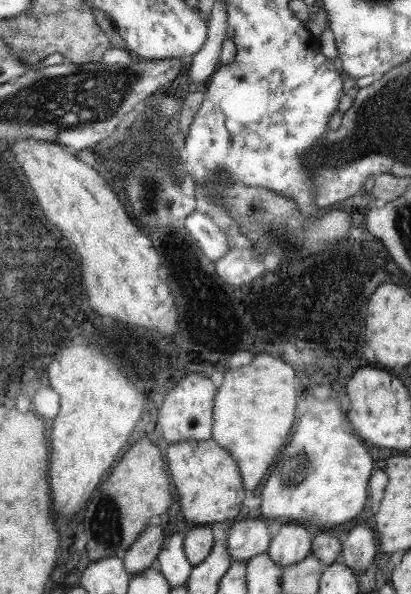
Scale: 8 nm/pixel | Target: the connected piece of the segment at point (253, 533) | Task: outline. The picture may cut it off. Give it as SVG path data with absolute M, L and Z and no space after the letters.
M241 518L231 526L228 535L226 536L225 547L226 553L231 555L231 561L247 561L249 557L253 557L259 554L265 554L265 549L270 546L269 531L265 527L265 523L259 519L245 519L243 521Z

